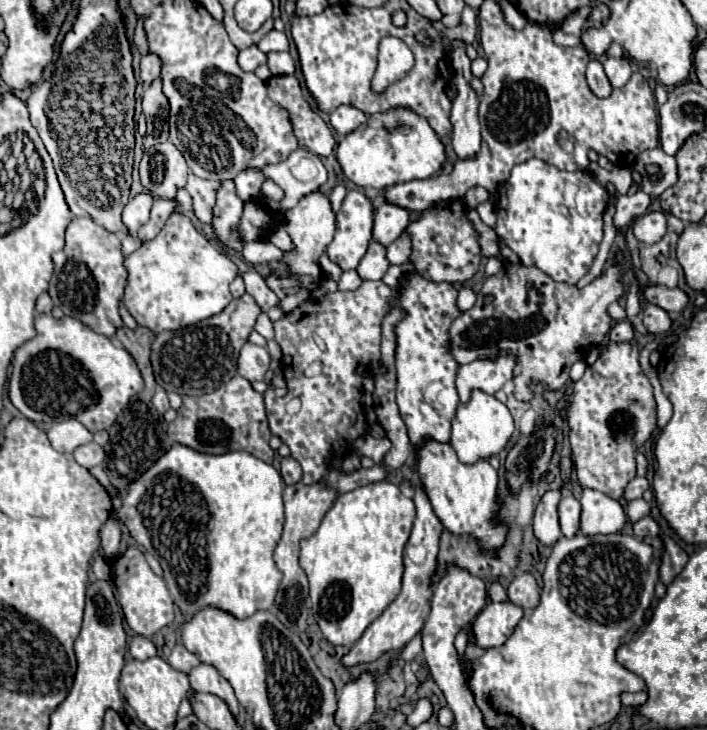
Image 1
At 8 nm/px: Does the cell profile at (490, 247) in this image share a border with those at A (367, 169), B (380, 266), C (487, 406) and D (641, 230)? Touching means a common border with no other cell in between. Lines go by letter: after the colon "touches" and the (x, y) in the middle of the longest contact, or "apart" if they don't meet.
A: apart
B: apart
C: apart
D: apart

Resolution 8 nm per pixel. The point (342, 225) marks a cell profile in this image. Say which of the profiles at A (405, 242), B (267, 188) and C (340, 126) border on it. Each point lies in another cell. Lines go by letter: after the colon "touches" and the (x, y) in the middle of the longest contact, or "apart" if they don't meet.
A: apart
B: apart
C: apart

